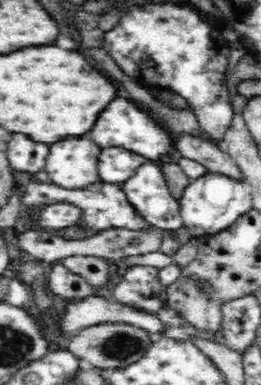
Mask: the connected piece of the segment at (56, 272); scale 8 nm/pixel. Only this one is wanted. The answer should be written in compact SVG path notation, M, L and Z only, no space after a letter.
M55 263L48 274L45 290L52 297L60 296L67 301L92 295L92 287L61 263Z

